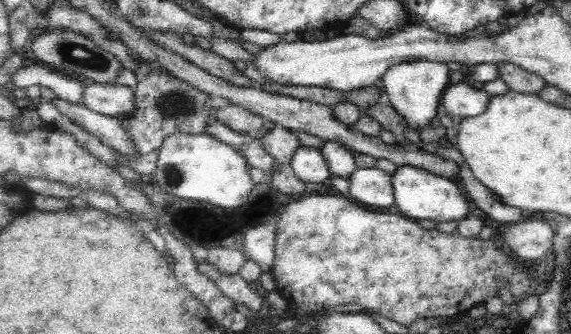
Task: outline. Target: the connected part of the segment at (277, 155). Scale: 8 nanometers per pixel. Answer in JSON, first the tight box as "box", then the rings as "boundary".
{"box":[261,126,301,165],"boundary":[[[282,126],[270,129],[261,138],[264,151],[278,165],[289,164],[294,152],[301,146],[294,133]]]}

